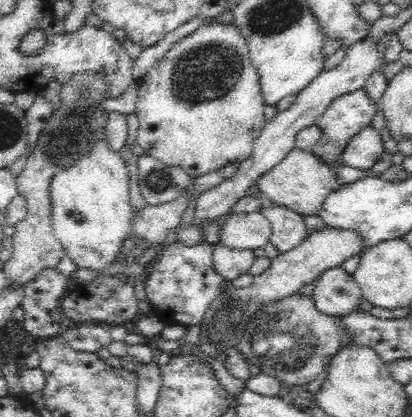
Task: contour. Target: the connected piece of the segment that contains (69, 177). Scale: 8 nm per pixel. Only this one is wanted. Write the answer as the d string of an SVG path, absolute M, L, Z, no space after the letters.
M95 140L86 153L83 153L66 170L59 171L52 178L50 197L53 235L61 243L65 254L69 256L77 269L86 268L101 274L117 261L116 254L131 232L133 208L129 203L128 184L128 171L123 156L112 152L105 140Z

